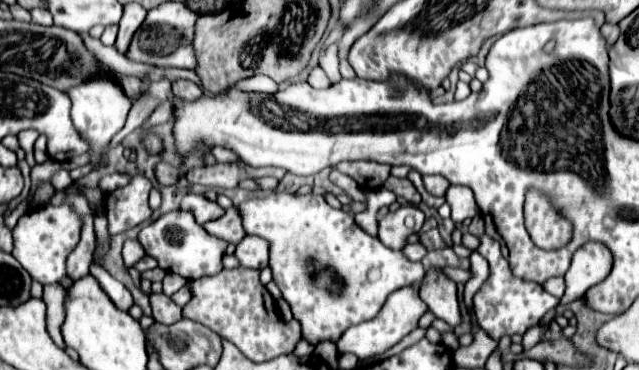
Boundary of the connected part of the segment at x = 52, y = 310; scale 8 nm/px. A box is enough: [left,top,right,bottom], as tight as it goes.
[43,283,67,349]

